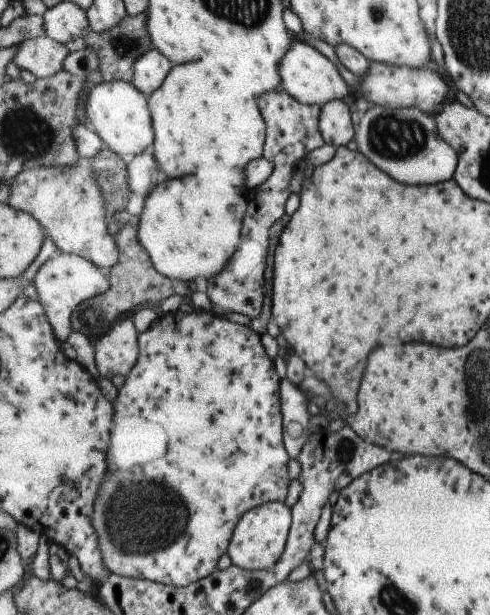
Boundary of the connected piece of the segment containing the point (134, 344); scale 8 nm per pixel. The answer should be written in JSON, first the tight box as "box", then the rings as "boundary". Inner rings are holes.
{"box":[95,316,140,381],"boundary":[[[129,316],[95,344],[95,364],[102,377],[113,381],[115,375],[127,377],[140,356],[140,331]]]}

